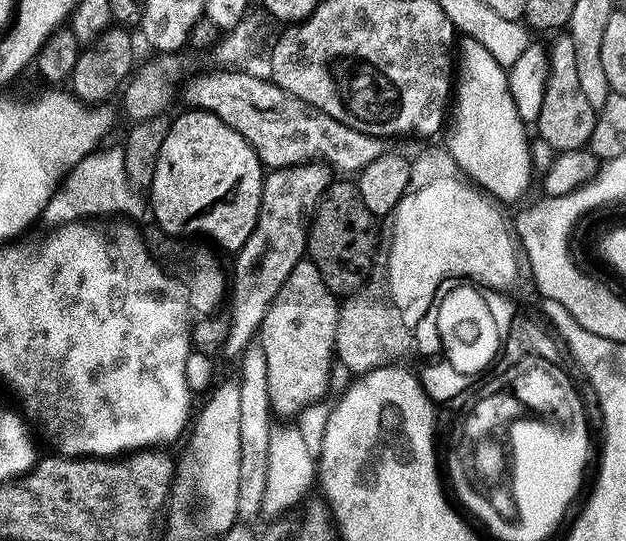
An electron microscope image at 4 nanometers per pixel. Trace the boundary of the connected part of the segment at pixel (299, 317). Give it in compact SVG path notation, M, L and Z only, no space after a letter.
M310 259L299 261L297 267L289 271L289 279L281 283L281 291L277 291L269 311L265 311L265 319L259 324L257 332L257 340L265 353L268 399L272 414L280 413L283 417L294 418L305 406L324 400L323 392L326 391L327 380L331 377L340 304L340 298L326 286L321 271Z

